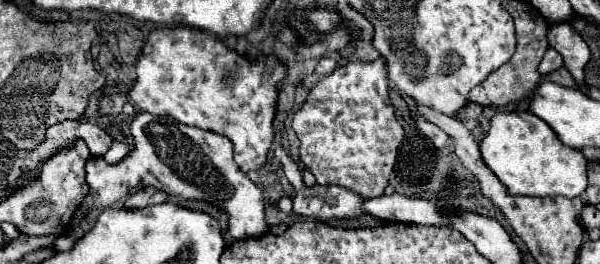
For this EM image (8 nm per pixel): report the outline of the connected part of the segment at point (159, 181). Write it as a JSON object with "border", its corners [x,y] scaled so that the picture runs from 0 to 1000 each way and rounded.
{"border":[[[247,424],[227,432],[217,470],[217,508],[223,568],[200,614],[177,621],[170,591],[153,591],[143,614],[143,689],[150,727],[133,795],[173,788],[240,705],[253,705],[283,742],[353,758],[357,773],[370,780],[383,818],[377,924],[397,902],[407,909],[447,879],[440,841],[440,742],[433,712],[393,629],[387,598],[387,538],[377,515],[327,477],[310,477],[293,455],[267,455],[267,439]]]}

